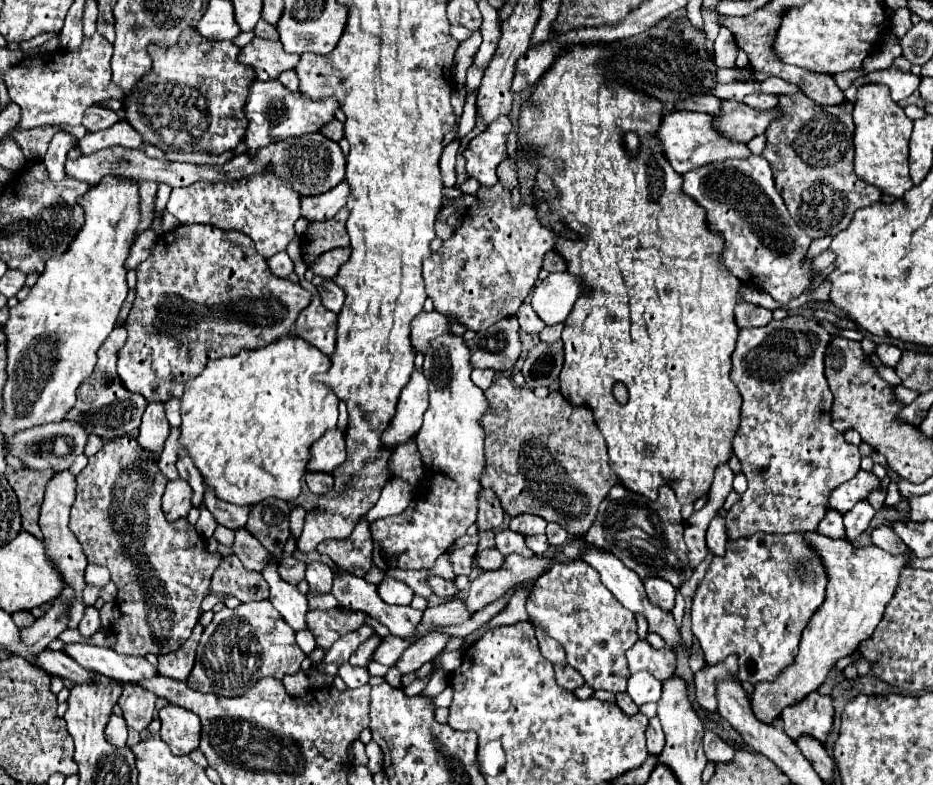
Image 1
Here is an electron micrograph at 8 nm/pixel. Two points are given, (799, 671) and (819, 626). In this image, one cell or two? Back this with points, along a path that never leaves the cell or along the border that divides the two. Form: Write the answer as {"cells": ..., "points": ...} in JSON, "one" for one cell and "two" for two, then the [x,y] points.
{"cells":"one","points":[[807,650]]}

